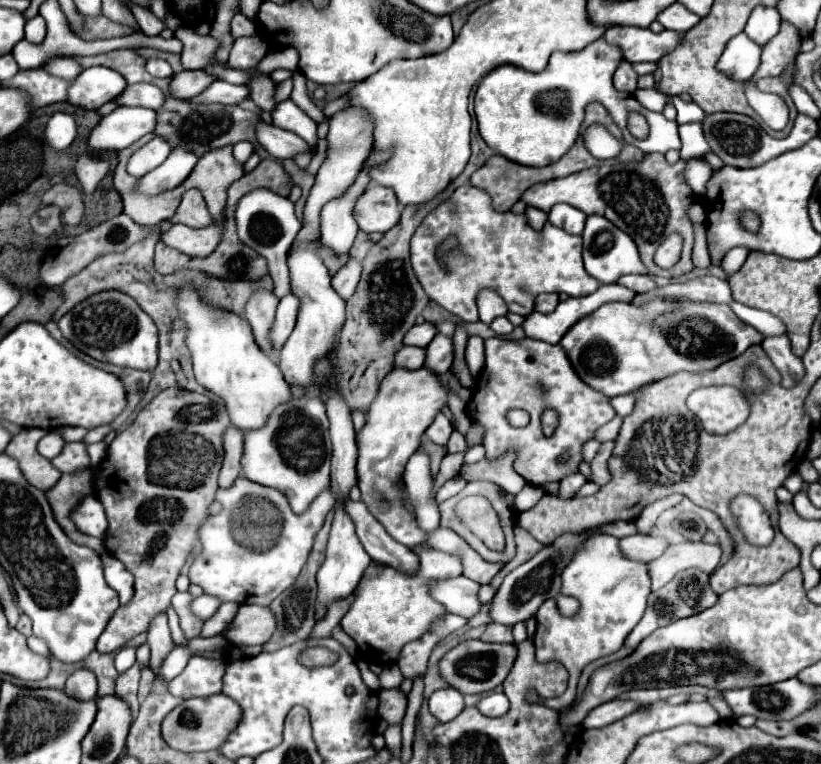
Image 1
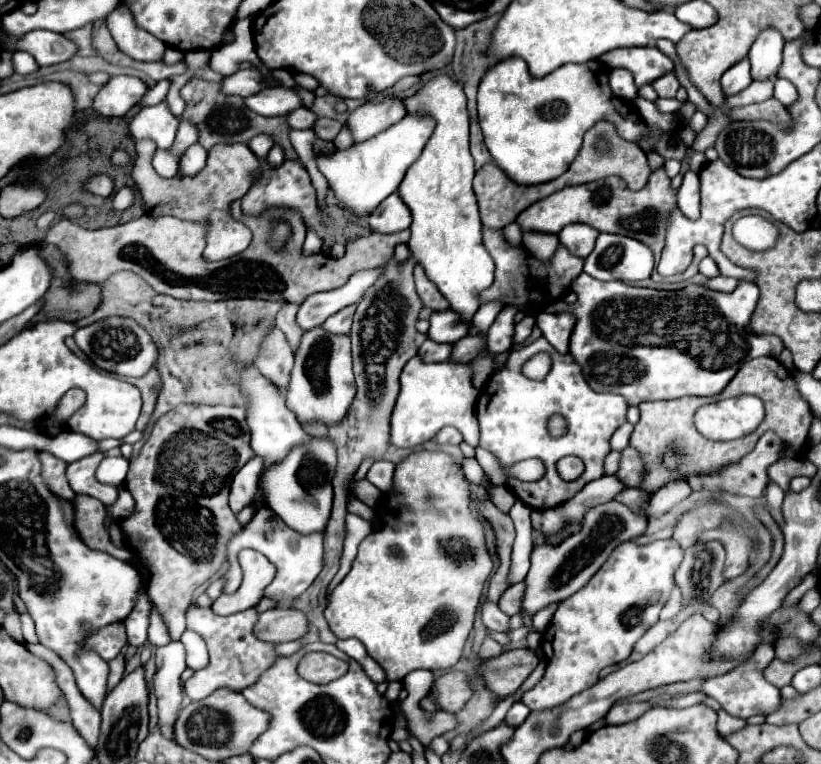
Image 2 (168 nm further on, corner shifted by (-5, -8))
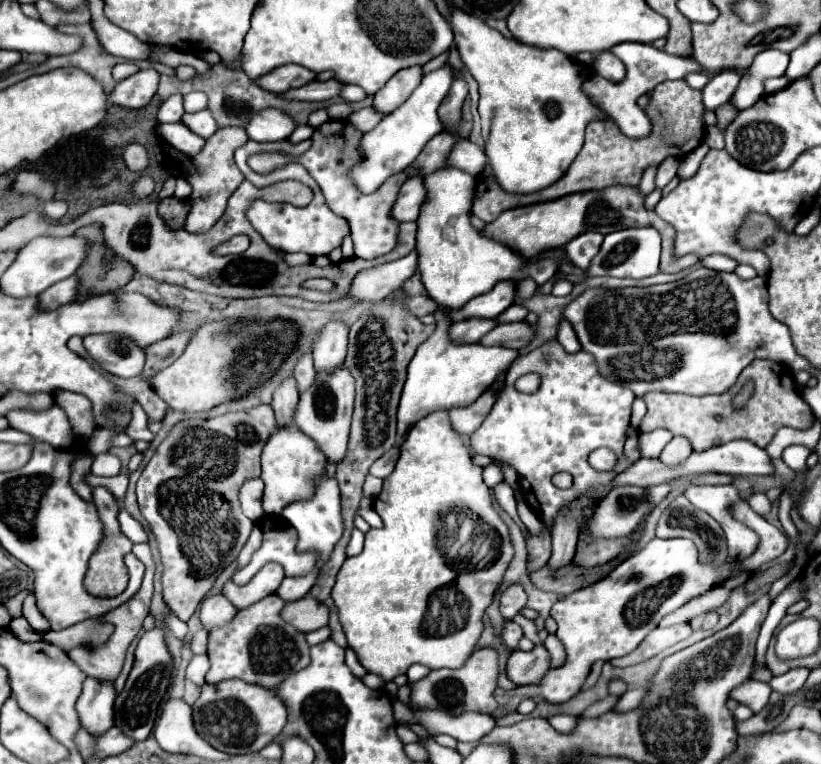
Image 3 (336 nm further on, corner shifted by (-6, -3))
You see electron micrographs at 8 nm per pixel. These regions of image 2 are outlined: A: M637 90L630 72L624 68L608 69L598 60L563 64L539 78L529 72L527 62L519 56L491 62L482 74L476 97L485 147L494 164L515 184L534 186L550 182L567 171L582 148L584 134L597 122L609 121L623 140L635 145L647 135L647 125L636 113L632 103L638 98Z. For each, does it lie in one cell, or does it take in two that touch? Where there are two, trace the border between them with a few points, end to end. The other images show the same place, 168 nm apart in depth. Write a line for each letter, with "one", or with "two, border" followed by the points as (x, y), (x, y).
A: two, border (610, 69), (607, 79), (610, 90), (617, 97), (631, 102)

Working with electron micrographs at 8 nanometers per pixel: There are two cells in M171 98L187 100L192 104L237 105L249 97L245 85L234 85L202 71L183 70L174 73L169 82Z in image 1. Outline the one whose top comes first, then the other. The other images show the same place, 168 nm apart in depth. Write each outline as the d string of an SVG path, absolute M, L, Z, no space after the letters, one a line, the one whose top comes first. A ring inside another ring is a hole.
M183 70L174 73L169 82L169 94L171 98L187 100L203 92L210 83L215 81L215 76L202 71Z
M215 80L193 98L188 99L192 104L222 104L237 105L244 98L249 97L249 90L245 85L234 85L223 80Z

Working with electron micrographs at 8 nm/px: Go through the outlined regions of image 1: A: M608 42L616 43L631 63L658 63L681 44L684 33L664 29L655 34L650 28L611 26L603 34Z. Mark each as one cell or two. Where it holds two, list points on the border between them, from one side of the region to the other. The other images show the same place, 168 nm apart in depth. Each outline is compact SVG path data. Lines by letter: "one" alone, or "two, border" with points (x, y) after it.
A: one

